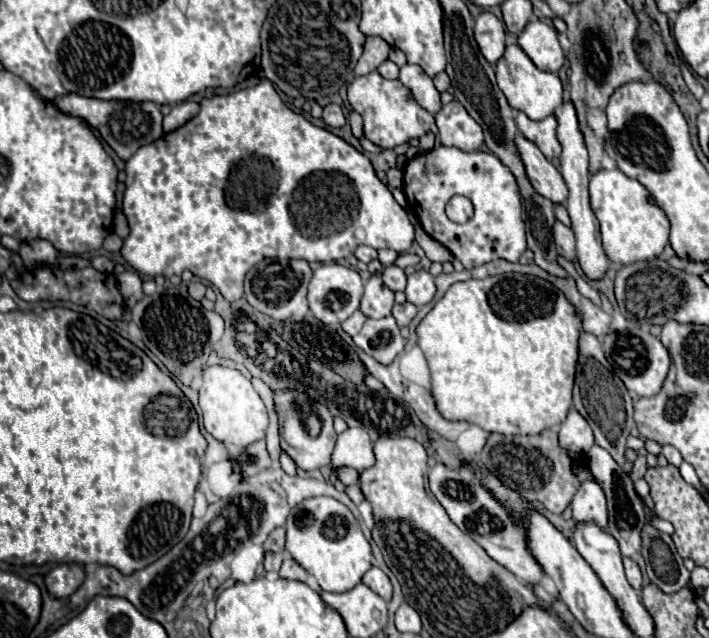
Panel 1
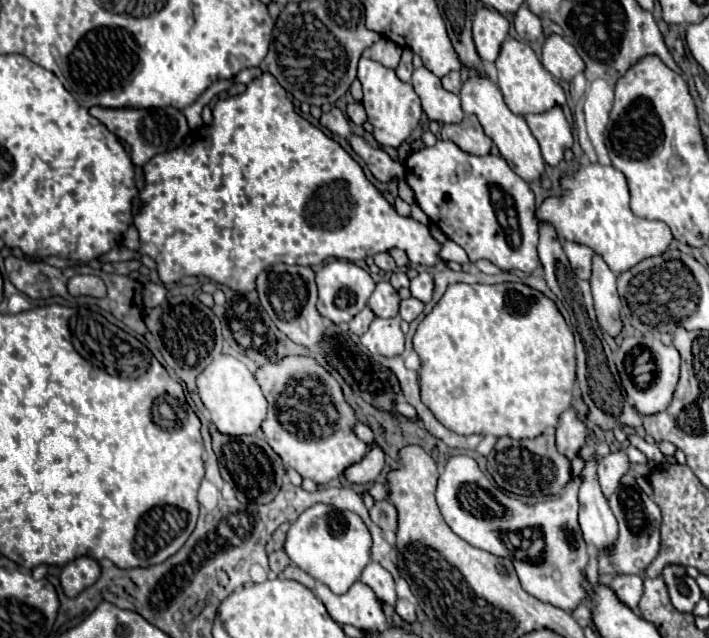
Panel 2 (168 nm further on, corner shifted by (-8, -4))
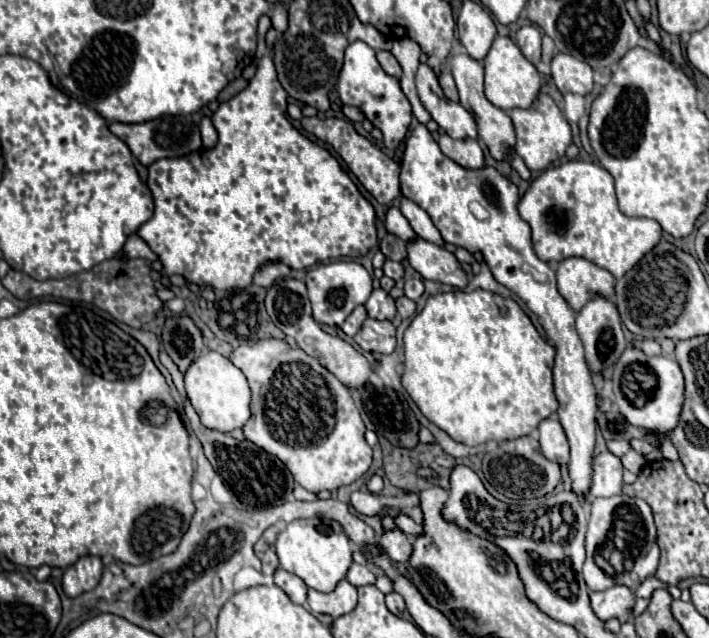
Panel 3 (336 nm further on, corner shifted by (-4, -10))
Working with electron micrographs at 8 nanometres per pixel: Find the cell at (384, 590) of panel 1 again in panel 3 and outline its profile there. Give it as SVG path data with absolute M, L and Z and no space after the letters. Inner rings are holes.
M352 564L346 572L346 580L354 586L364 586L364 584L374 584L374 572L368 566L362 564Z

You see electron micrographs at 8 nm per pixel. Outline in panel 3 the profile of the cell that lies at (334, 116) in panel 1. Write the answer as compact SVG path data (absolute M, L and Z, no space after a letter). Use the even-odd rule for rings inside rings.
M302 118L302 128L310 134L314 134L318 140L330 144L338 156L346 162L346 166L352 170L352 174L356 174L356 178L360 180L360 184L380 202L380 204L388 204L392 200L396 200L400 196L400 164L394 162L390 156L386 156L378 146L374 146L368 138L360 136L356 132L356 128L348 122L348 120L340 120L340 118Z

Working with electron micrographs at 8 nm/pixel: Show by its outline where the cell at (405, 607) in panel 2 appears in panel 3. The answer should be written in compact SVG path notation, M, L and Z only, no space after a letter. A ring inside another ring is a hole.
M396 592L386 594L386 606L388 606L388 610L390 610L392 614L402 614L402 612L404 612L404 608L406 608L406 604L404 604L402 596L400 596L400 594L396 594Z

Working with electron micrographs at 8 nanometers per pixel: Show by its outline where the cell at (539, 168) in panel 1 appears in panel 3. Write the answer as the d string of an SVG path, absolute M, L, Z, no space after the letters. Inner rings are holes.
M454 54L448 58L448 64L450 64L450 72L454 76L454 82L456 82L456 88L458 88L458 94L460 94L460 104L474 114L474 120L478 124L478 132L480 132L480 140L490 148L492 156L496 160L510 160L510 148L514 148L516 140L514 140L514 128L512 128L512 120L510 116L494 106L486 96L484 96L484 66L482 62L474 60L472 56L468 54Z

